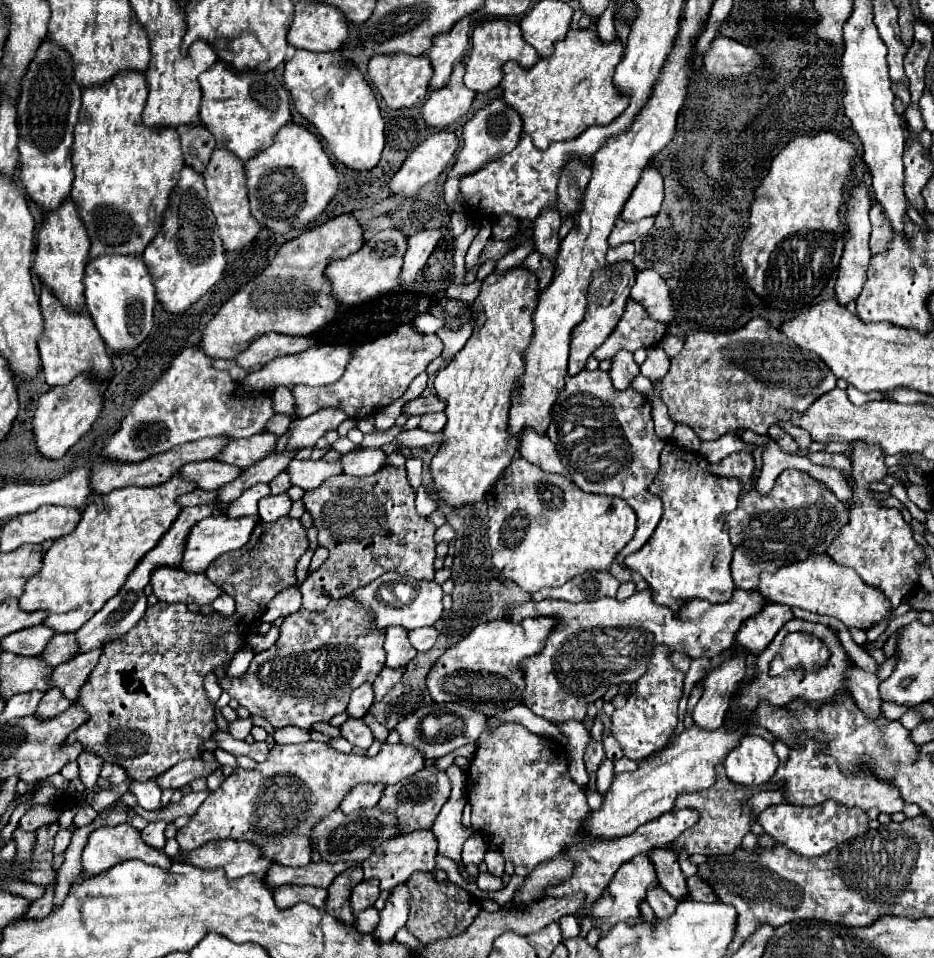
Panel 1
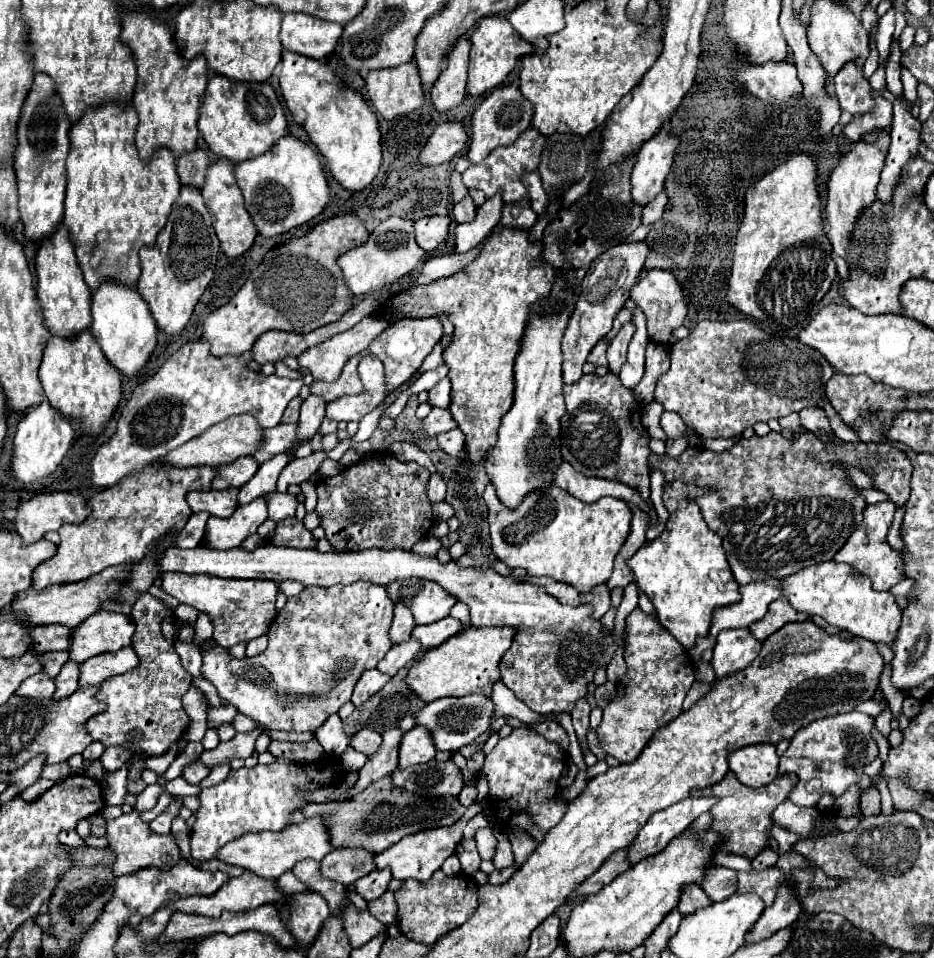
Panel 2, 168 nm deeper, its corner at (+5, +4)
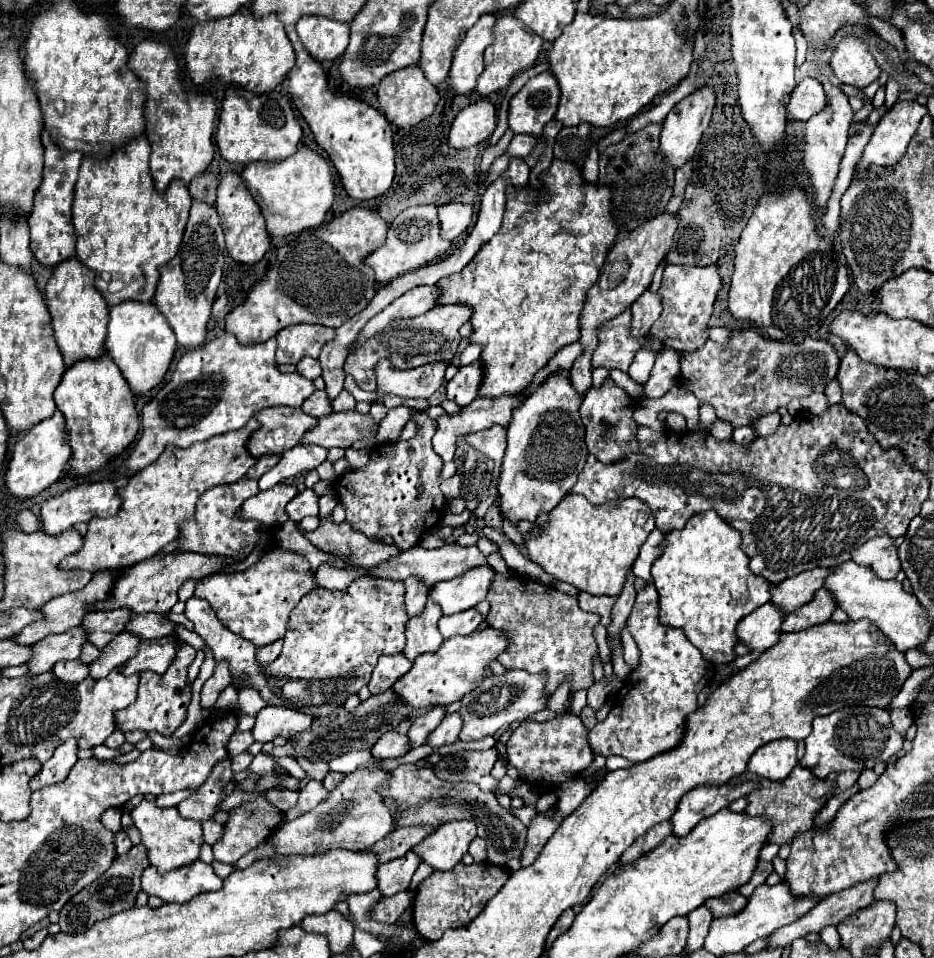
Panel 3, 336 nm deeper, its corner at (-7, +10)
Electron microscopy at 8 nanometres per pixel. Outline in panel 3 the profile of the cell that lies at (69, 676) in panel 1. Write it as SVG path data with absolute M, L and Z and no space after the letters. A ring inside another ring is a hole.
M174 637L164 641L142 641L138 655L122 665L122 673L134 675L140 671L154 671L162 675L172 665L180 645L182 643Z

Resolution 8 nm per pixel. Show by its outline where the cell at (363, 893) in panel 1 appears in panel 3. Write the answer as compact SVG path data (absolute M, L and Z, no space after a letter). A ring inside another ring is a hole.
M408 851L404 857L382 863L378 867L378 889L382 891L382 895L394 895L398 891L406 891L420 863L422 859L414 851Z

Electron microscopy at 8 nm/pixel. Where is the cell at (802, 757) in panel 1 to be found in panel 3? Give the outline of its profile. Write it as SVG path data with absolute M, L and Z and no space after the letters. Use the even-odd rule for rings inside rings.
M846 707L812 721L812 733L806 737L806 755L800 765L812 769L818 779L826 779L830 773L872 769L876 763L890 759L904 745L904 739L892 729L886 709L876 707Z

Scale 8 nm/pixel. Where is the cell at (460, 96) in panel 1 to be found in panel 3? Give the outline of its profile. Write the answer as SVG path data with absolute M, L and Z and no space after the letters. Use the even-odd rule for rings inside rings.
M484 15L468 29L464 41L454 53L450 79L458 93L470 93L476 87L476 79L484 71L484 49L494 43L494 15Z

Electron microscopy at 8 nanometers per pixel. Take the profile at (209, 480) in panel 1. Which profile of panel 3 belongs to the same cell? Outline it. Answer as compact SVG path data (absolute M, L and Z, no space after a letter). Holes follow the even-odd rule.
M264 455L264 457L258 457L256 465L254 465L252 469L248 469L246 477L250 477L250 479L260 479L260 477L262 477L266 471L270 471L278 461L280 461L278 455Z

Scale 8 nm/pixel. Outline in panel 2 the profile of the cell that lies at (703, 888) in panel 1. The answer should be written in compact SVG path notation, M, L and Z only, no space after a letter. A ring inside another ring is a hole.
M710 865L704 869L704 879L700 887L710 901L724 901L736 891L736 871Z

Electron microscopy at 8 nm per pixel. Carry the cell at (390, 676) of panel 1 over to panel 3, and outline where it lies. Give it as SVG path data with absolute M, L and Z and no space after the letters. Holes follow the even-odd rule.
M428 599L424 611L408 621L408 625L406 625L408 643L404 647L404 653L410 661L414 661L422 653L436 651L440 647L440 643L444 641L444 637L438 631L440 617L442 617L440 605L434 603L432 599Z

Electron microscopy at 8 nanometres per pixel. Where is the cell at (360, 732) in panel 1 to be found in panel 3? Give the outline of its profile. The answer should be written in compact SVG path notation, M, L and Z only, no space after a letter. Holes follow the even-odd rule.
M386 733L372 747L372 755L376 759L400 759L408 751L410 751L410 741L406 735L400 735L400 733Z

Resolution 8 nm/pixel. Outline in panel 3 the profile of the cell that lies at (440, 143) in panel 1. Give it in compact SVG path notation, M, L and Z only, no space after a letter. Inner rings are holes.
M476 101L462 109L450 129L448 143L456 149L466 149L484 143L496 129L496 107L490 101Z

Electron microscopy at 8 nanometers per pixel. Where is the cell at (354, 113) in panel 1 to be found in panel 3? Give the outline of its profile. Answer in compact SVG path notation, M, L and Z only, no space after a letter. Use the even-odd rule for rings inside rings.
M286 27L286 33L296 51L296 65L288 73L288 93L292 103L306 119L316 143L328 153L344 191L358 201L380 197L390 189L394 179L394 141L386 117L360 99L350 99L332 91L320 63L314 57L308 57L308 51L300 45L296 27Z

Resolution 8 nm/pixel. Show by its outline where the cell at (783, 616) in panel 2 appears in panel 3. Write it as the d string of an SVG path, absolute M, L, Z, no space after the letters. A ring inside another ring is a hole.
M828 589L816 591L816 597L804 605L804 609L798 609L796 613L788 613L782 625L782 631L802 631L820 623L830 621L834 609L838 607L838 601L832 597Z

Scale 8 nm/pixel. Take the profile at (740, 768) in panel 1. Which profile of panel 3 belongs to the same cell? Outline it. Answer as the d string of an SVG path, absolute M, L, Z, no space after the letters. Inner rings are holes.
M776 739L762 745L748 761L748 771L770 781L784 781L796 767L796 741Z

